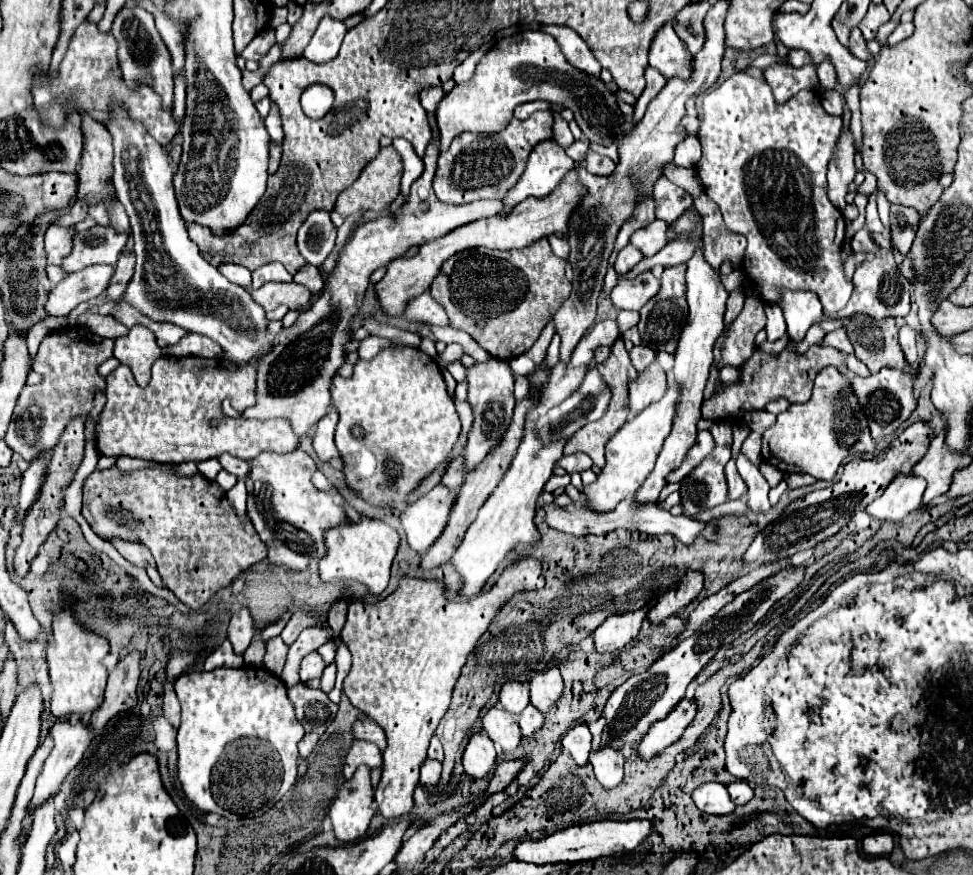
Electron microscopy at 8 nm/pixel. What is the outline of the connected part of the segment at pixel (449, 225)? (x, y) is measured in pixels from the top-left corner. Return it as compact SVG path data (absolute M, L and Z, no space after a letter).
M428 114L428 122L432 131L430 145L427 146L424 155L424 173L414 181L410 195L406 203L392 215L392 217L380 217L374 221L362 223L354 235L348 239L348 243L340 249L336 257L334 271L330 275L330 283L326 281L322 297L312 305L308 311L308 317L298 317L298 321L282 329L276 335L276 347L274 353L268 353L258 363L258 403L254 407L248 407L244 413L238 413L230 401L226 399L222 403L224 413L228 417L244 417L244 419L288 419L294 433L306 435L312 425L316 425L318 419L322 419L330 409L330 383L336 377L338 369L346 361L346 343L350 341L350 327L356 317L356 313L362 307L362 299L368 287L368 277L378 267L388 265L392 259L404 255L408 247L422 245L430 239L438 239L448 235L452 229L466 225L470 221L496 215L498 209L502 209L500 201L476 201L472 205L442 205L434 197L432 191L432 179L436 171L436 161L439 152L436 149L436 137L438 127L435 114Z

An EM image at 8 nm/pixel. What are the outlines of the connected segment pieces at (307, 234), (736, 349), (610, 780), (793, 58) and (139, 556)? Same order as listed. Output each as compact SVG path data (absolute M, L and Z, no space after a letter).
M330 211L310 213L310 217L304 221L302 229L298 231L298 251L314 267L320 267L326 261L326 257L330 255L330 251L334 247L334 241L336 241L336 227L330 221Z
M746 297L742 313L724 329L726 339L720 349L720 361L716 361L718 371L724 365L740 367L744 365L754 353L754 337L766 325L764 303L760 299Z
M610 745L598 747L590 753L590 763L594 767L594 775L596 775L598 783L604 789L614 789L616 785L622 783L622 775L624 775L622 751L614 749Z
M790 51L786 63L790 63L792 67L800 68L802 65L805 65L805 63L812 64L812 60L808 53L802 53L802 51Z
M114 539L112 545L114 545L114 547L120 551L120 555L122 555L126 561L130 561L132 565L142 567L142 569L146 569L146 567L156 567L150 551L148 551L148 549L142 549L142 545L126 543L126 541L122 541L122 539Z

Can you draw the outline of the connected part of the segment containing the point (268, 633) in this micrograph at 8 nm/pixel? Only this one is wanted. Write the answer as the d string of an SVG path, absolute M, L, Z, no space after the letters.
M286 611L286 615L282 615L276 623L272 623L272 625L268 625L264 631L262 631L262 639L272 639L272 637L276 637L276 635L280 635L282 633L282 629L284 629L284 625L288 623L288 619L292 617L292 611Z

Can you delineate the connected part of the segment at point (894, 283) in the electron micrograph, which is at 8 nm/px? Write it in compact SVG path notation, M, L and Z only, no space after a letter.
M894 253L876 255L860 263L854 271L854 291L848 305L839 312L829 314L828 318L843 319L852 313L866 313L874 319L906 317L910 311L910 281L900 273L900 269L894 263Z

